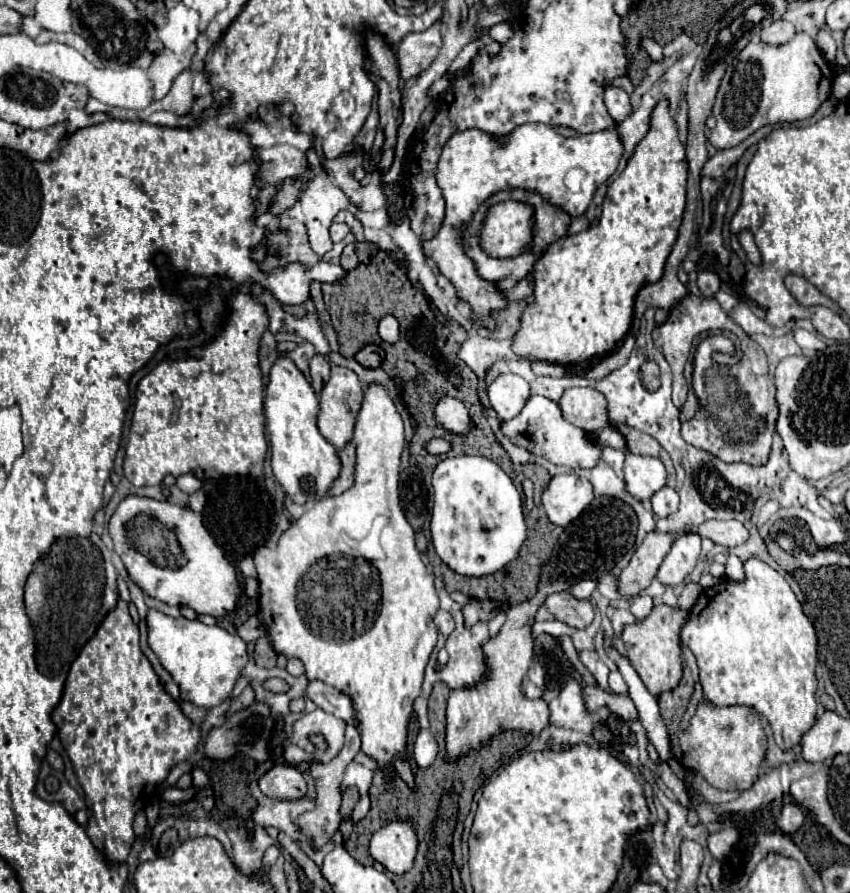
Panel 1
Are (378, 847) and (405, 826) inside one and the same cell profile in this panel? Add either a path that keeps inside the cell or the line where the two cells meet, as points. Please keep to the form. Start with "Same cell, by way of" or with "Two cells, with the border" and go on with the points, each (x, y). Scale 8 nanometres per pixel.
Same cell, by way of (389, 832)

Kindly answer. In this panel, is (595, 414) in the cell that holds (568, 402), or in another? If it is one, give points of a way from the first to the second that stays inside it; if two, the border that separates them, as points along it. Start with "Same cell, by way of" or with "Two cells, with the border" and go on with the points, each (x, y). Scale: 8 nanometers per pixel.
Same cell, by way of (570, 393), (597, 408)

